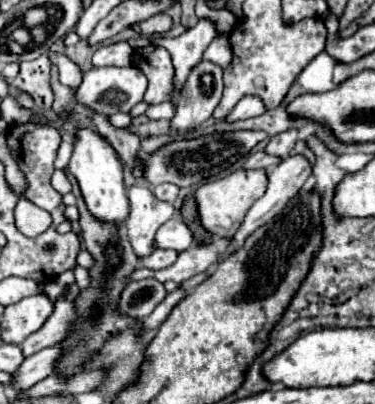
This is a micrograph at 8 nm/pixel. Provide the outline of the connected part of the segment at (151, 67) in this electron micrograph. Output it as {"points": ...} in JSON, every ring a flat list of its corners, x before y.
{"points":[[155,45,135,49,133,65,139,67,149,79,149,87,145,93,145,101,149,105,170,101,174,88,174,67,167,49,155,47]]}

